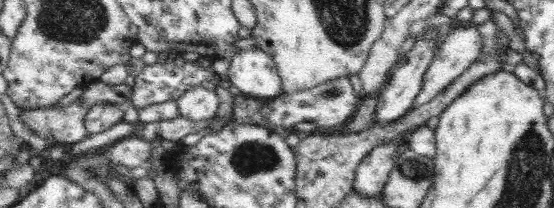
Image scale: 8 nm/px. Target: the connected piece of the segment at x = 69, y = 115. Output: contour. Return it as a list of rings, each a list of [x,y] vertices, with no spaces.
[[[80,100],[65,107],[46,107],[35,109],[21,109],[20,118],[31,131],[38,135],[38,137],[46,141],[55,141],[57,143],[65,144],[65,147],[78,144],[88,136],[89,130],[84,123],[84,114],[90,108],[85,107]]]

